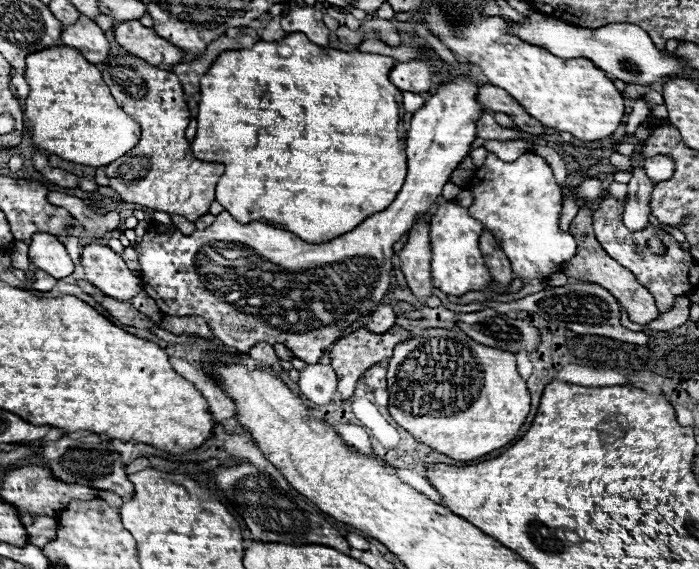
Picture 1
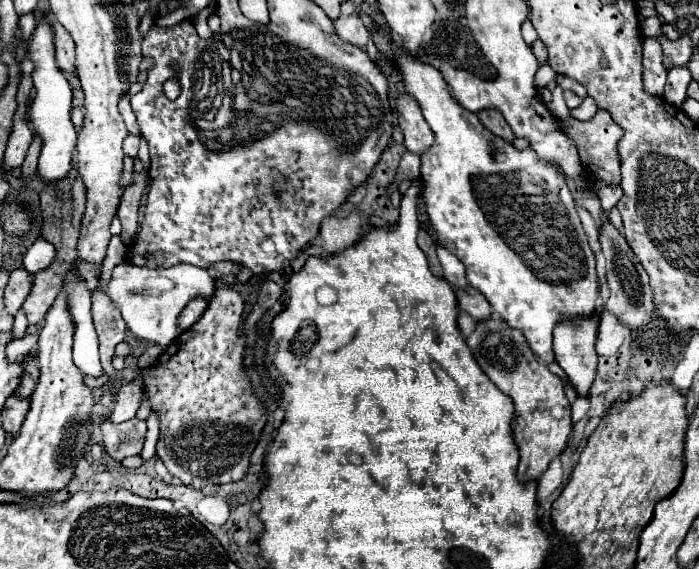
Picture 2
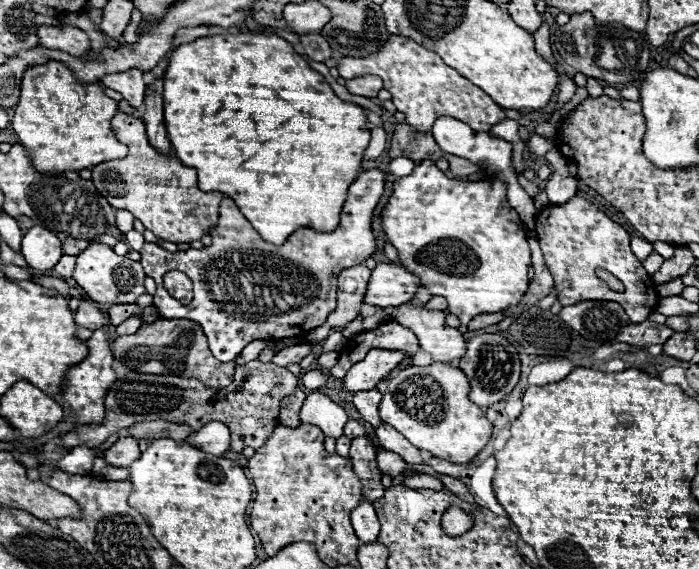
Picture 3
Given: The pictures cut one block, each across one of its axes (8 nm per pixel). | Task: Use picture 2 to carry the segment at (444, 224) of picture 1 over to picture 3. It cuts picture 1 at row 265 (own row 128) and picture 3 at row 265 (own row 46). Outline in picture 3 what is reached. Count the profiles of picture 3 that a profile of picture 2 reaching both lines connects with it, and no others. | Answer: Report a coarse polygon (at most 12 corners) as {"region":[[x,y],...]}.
{"region":[[396,264],[372,270],[364,302],[390,308],[410,302],[418,276]]}

